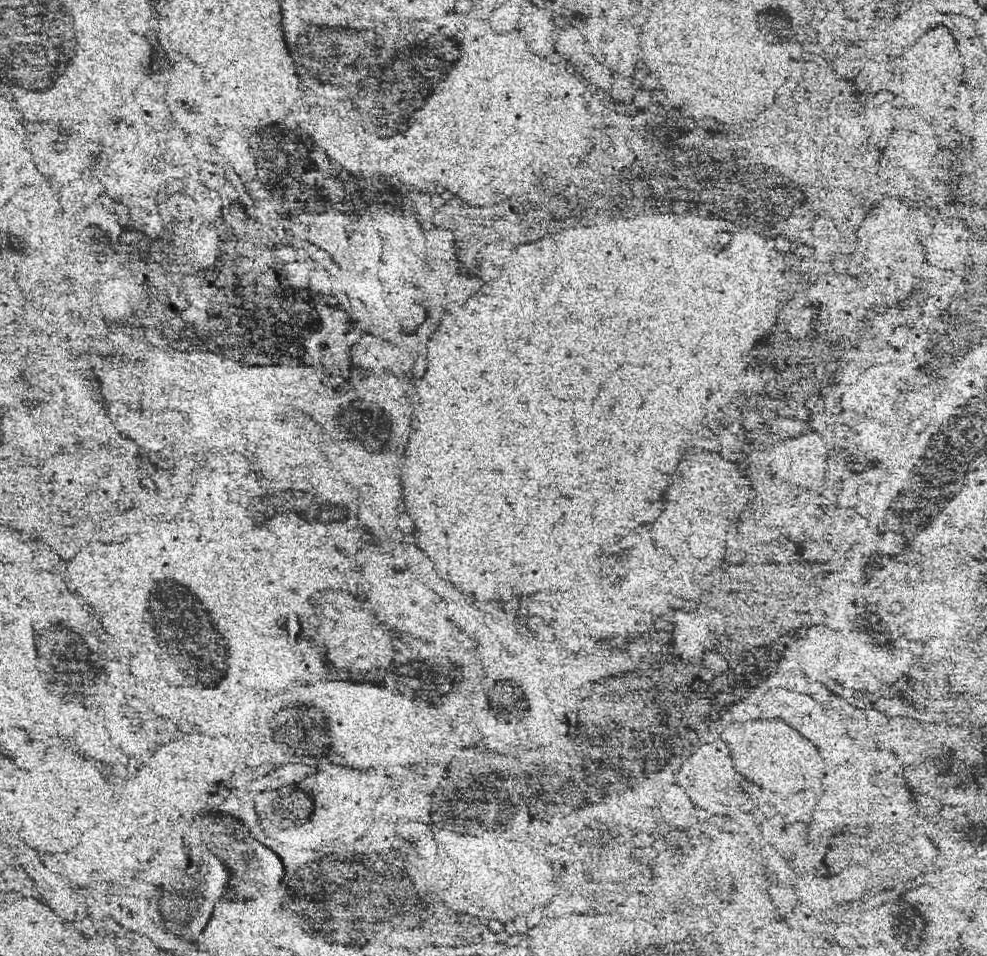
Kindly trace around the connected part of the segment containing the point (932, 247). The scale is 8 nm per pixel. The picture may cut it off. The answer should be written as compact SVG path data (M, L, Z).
M947 216L931 228L925 248L927 264L935 270L955 270L961 266L971 240L971 230L959 216Z

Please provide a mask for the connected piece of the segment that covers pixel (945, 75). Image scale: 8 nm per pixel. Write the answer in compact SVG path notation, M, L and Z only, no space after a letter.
M937 24L929 28L905 56L889 62L865 62L863 70L859 70L855 78L855 86L859 94L867 96L887 90L893 96L903 98L905 104L913 108L921 120L933 122L937 114L943 114L951 108L957 84L961 80L963 80L963 68L955 54L955 40L947 28Z

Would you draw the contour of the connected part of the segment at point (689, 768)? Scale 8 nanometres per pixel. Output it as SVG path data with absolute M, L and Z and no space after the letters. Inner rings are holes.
M713 742L707 746L697 748L693 756L685 760L681 770L675 774L675 786L679 786L695 804L695 808L721 816L721 818L731 818L735 814L747 814L761 802L761 788L749 784L745 778L737 776L737 772L731 766L729 758L729 748L723 742Z

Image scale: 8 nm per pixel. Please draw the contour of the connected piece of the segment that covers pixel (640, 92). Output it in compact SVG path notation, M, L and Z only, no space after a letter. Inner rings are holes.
M637 86L637 88L635 88L635 96L633 96L633 104L635 104L637 108L645 108L645 106L649 106L649 102L651 102L649 90L643 88L643 86Z

